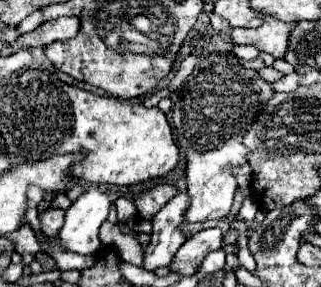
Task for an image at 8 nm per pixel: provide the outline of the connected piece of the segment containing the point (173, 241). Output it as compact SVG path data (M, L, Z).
M178 193L170 199L152 219L152 241L144 251L142 267L146 271L156 271L158 267L168 267L176 251L182 247L186 237L178 227L184 223L182 215L190 203L188 193Z

